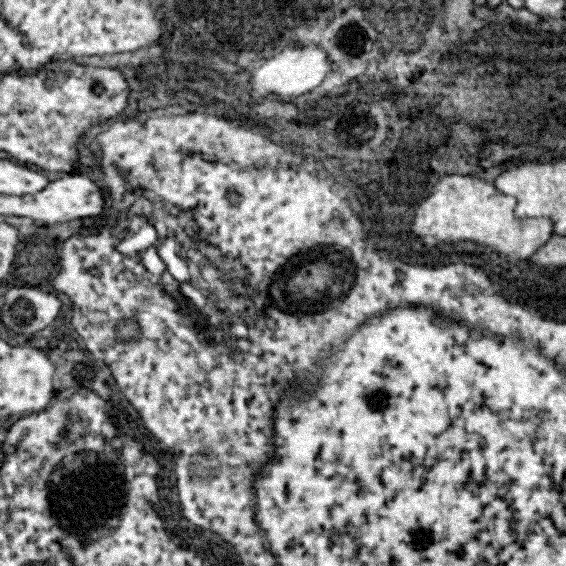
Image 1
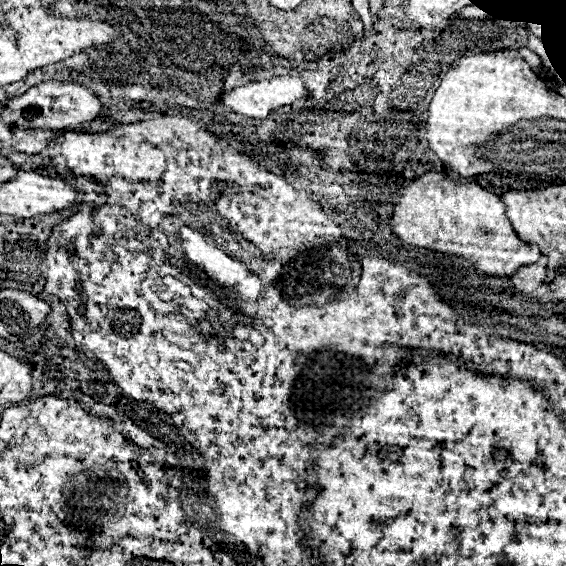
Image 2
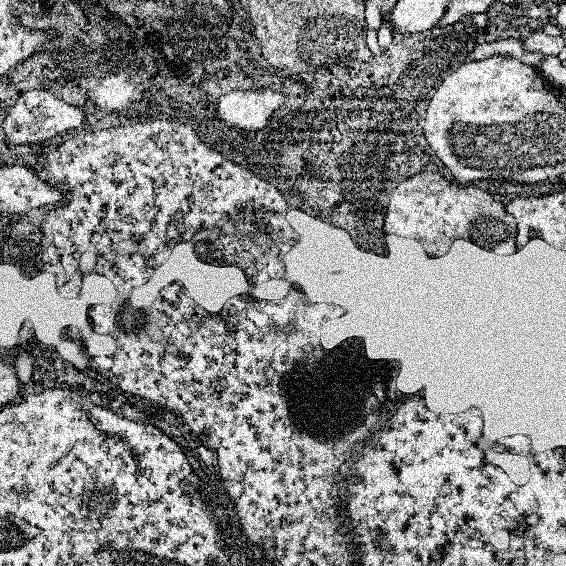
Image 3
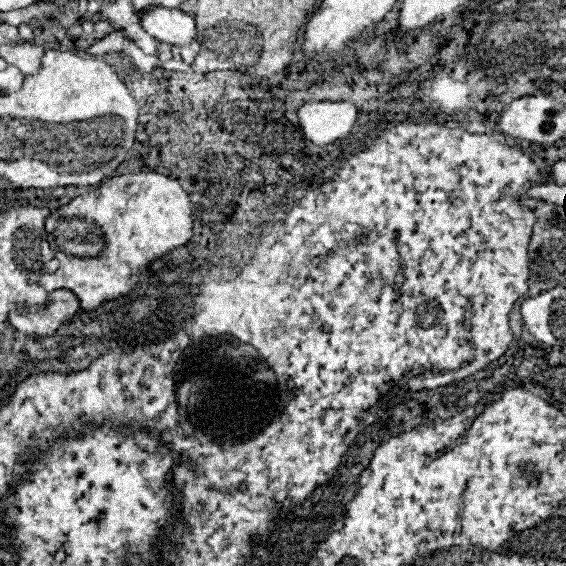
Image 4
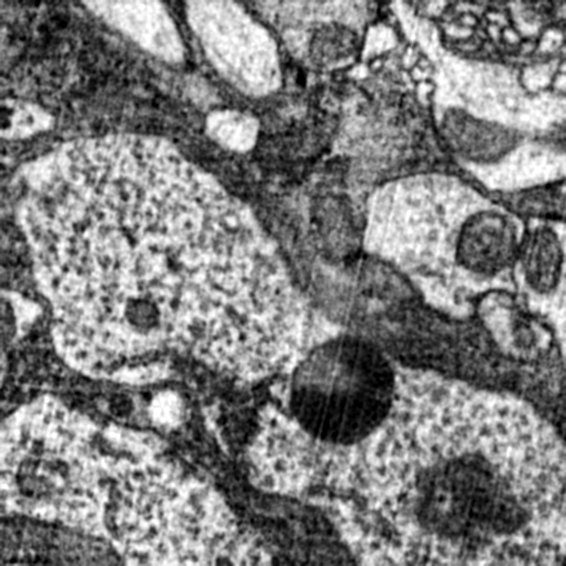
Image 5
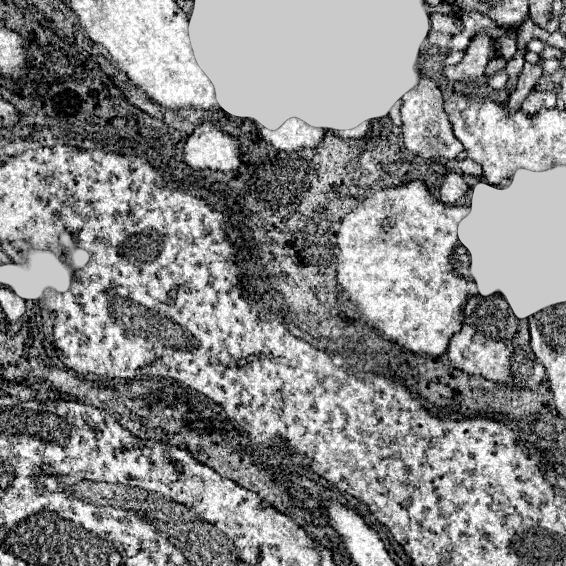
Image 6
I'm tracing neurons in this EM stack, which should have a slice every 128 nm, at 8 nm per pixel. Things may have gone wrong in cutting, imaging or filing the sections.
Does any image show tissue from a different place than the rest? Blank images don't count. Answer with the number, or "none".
none

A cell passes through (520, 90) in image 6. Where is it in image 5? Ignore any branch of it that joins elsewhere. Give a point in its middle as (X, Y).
(552, 39)

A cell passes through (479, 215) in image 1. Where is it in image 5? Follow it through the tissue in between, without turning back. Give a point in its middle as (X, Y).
(453, 245)

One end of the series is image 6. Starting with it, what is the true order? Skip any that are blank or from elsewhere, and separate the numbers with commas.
6, 5, 4, 3, 2, 1

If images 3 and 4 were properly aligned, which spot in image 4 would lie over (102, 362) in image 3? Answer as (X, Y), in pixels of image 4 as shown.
(463, 362)

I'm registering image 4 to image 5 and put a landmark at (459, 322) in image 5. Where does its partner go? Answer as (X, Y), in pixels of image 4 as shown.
(106, 322)

